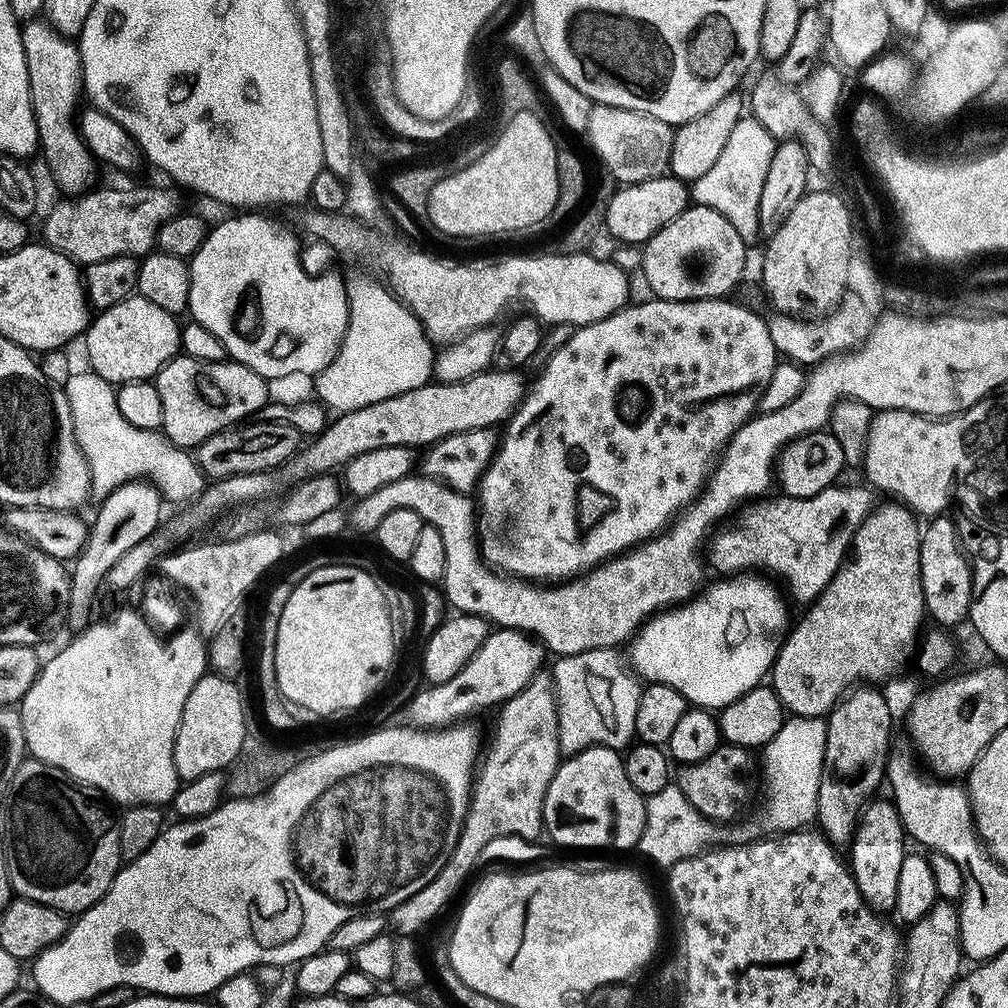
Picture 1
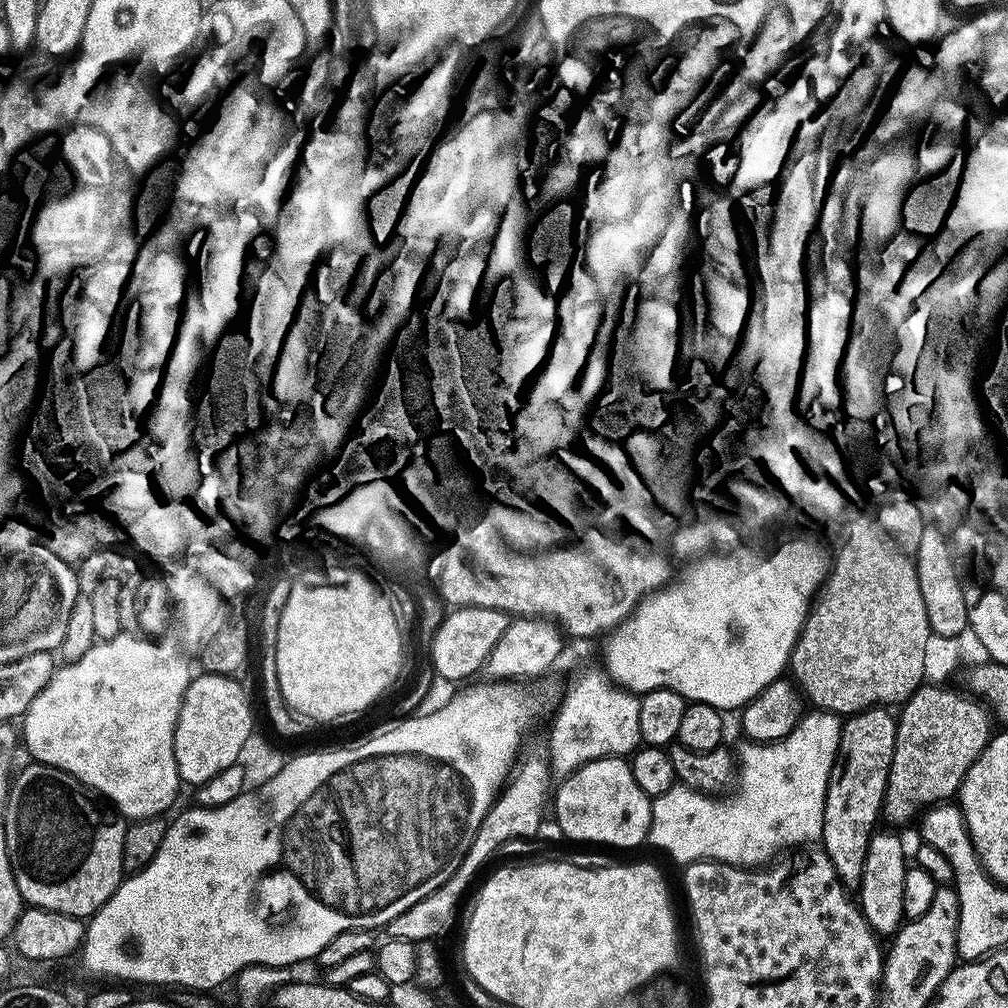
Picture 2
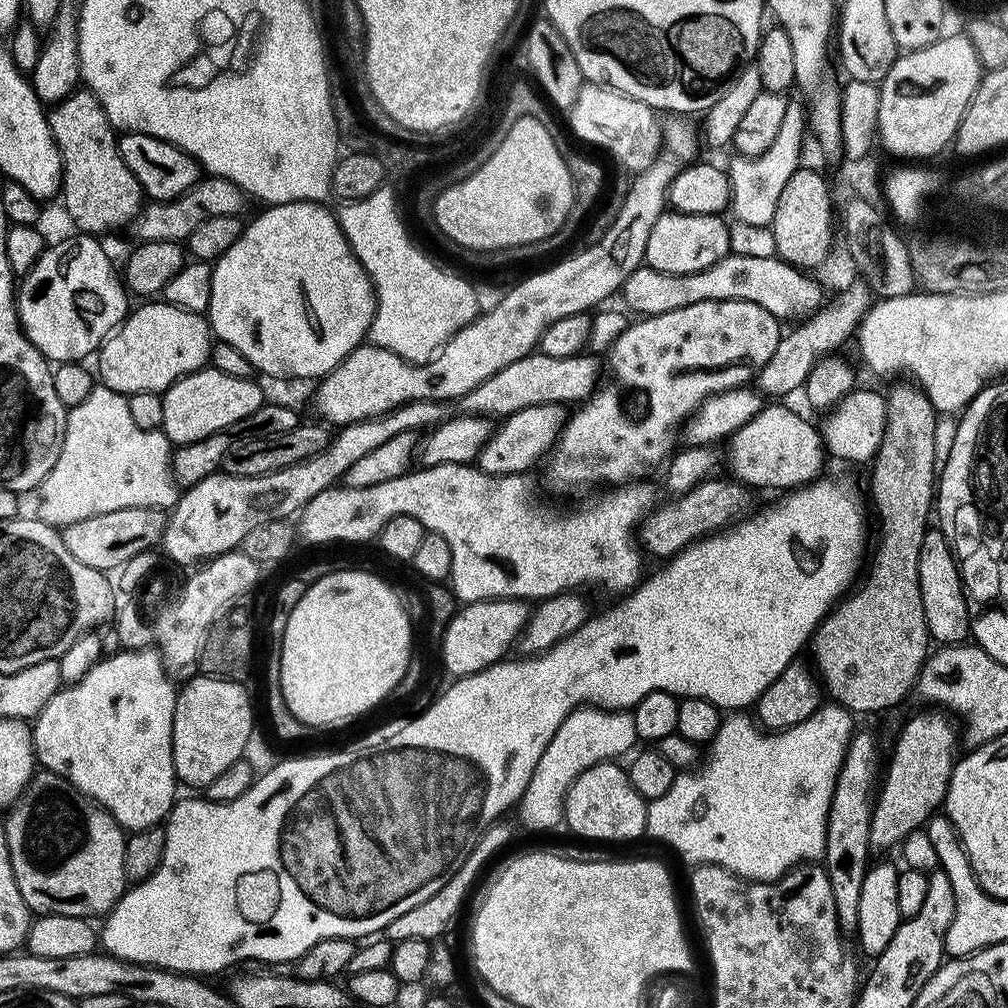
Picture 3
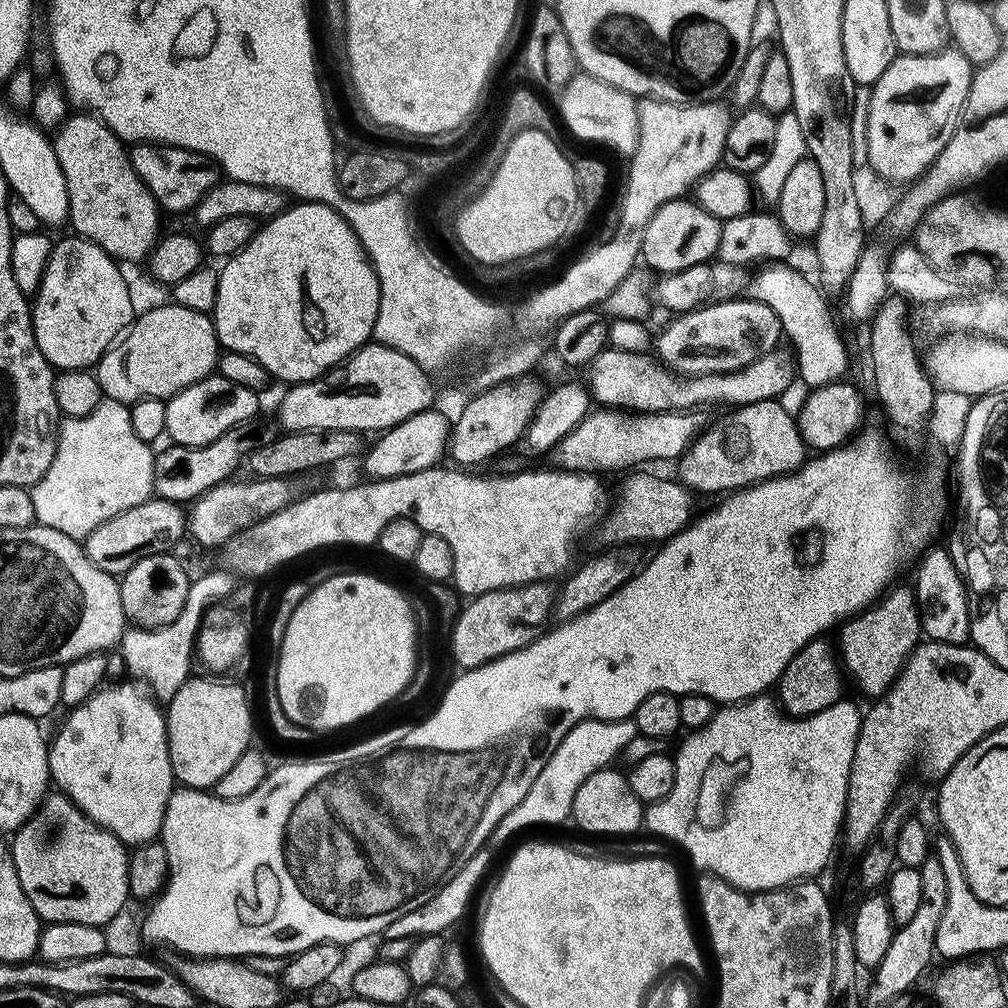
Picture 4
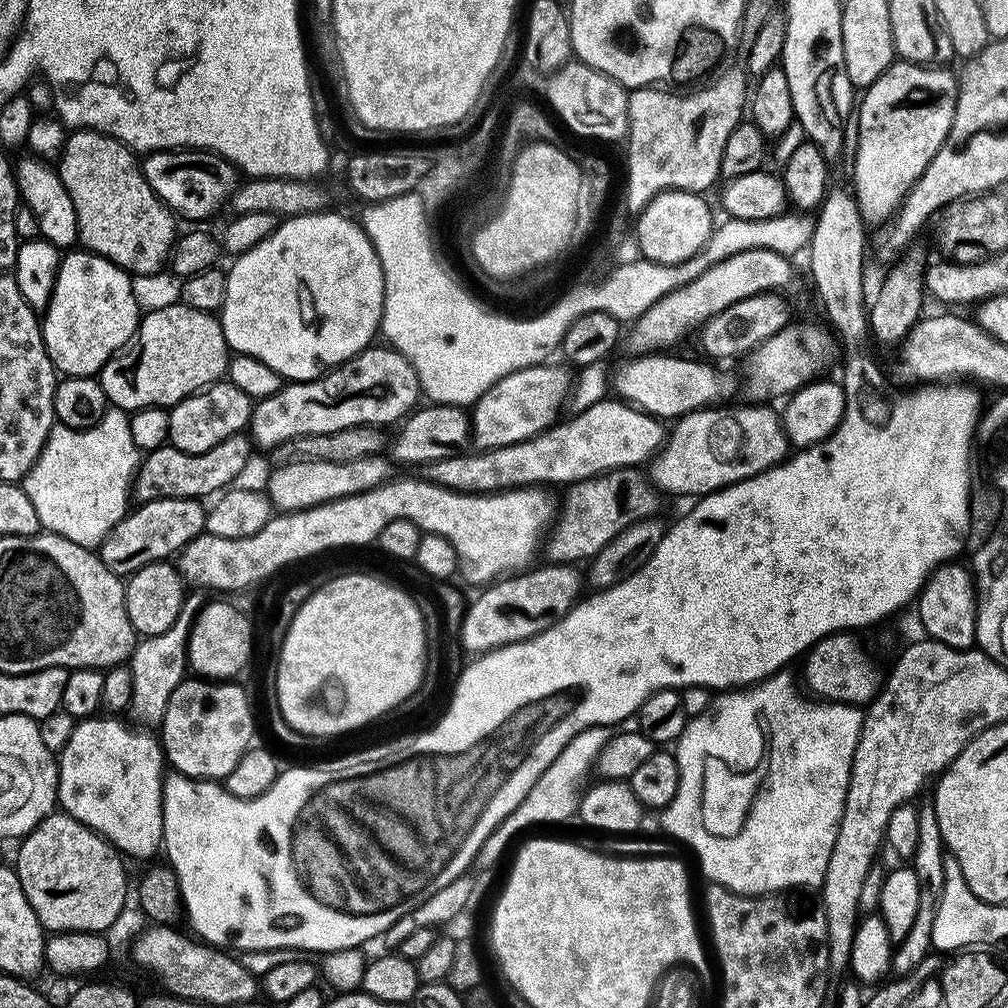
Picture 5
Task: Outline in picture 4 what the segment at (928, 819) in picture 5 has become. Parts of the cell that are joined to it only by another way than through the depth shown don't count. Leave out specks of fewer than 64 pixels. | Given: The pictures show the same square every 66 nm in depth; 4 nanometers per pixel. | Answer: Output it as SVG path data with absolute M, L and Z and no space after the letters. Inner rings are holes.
M935 854L920 868L922 878L922 899L918 901L918 910L910 922L899 925L892 933L892 941L882 962L874 969L876 976L872 980L872 989L868 992L868 1000L872 1004L886 1006L892 1000L911 993L911 988L920 980L920 975L932 964L932 956L937 955L936 935L938 924L942 922L942 914L946 914L947 888L946 873L942 870L942 862L938 862Z

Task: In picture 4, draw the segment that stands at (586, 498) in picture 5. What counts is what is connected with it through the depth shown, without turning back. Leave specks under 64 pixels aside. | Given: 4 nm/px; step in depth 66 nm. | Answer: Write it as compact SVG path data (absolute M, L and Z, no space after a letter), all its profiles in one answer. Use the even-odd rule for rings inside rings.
M632 470L625 475L628 477L620 488L620 501L611 505L612 513L611 508L607 513L609 516L604 524L604 532L616 539L613 541L626 544L640 544L644 540L663 542L677 536L694 519L693 493L679 479L663 480L644 471L648 470Z

